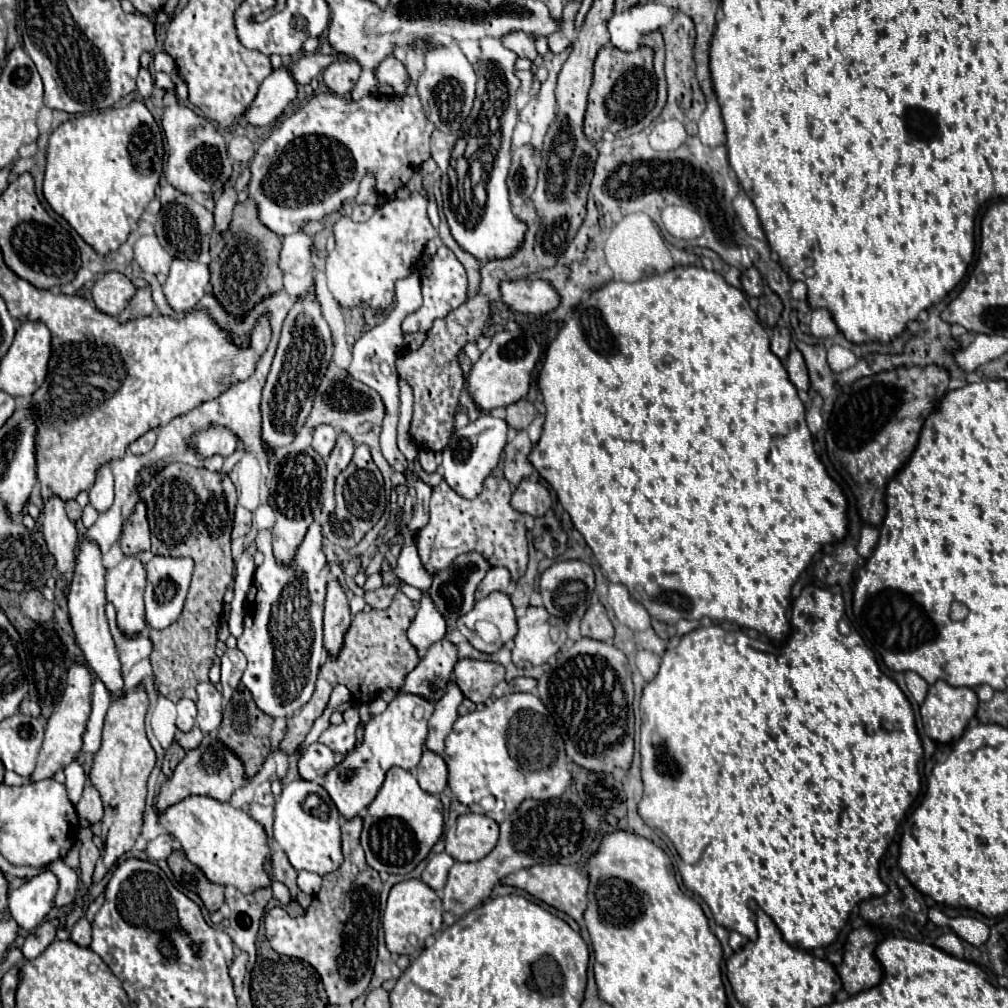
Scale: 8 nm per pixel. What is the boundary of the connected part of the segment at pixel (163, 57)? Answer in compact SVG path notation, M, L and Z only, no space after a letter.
M166 52L156 54L153 59L153 66L157 72L172 72L174 64L175 62Z

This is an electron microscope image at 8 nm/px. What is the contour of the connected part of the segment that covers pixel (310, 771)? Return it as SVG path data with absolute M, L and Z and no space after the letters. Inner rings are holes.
M311 743L299 755L299 775L305 781L321 781L321 777L335 765L333 751L323 743Z

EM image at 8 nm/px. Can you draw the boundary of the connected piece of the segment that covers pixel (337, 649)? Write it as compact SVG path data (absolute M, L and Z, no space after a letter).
M331 581L327 585L327 597L325 597L325 649L331 657L337 657L341 653L341 645L345 641L345 633L351 625L351 613L349 613L349 601L345 597L345 591L337 581Z

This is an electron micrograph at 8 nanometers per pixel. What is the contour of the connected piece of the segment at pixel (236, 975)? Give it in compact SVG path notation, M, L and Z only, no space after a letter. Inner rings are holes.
M239 953L233 961L233 965L229 967L229 977L233 979L233 983L237 987L243 987L243 981L245 981L245 975L247 975L247 959L249 959L247 953Z

